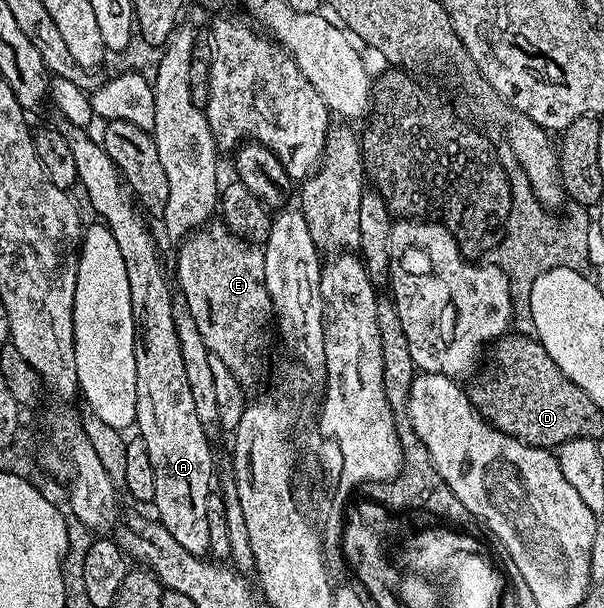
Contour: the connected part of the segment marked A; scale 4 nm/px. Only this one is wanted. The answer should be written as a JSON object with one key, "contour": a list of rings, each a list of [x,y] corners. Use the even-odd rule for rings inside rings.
{"contour":[[[62,120],[60,124],[59,131],[75,155],[75,167],[79,167],[77,180],[80,188],[85,188],[90,207],[115,235],[115,243],[119,243],[119,251],[123,254],[123,263],[127,263],[131,311],[139,330],[135,429],[143,443],[147,443],[147,455],[151,455],[151,467],[155,467],[152,504],[157,505],[156,520],[171,531],[179,547],[191,551],[191,555],[196,557],[205,557],[209,553],[207,499],[214,488],[214,446],[204,434],[204,425],[195,412],[195,399],[191,397],[191,383],[187,383],[179,331],[175,327],[175,289],[169,286],[170,274],[169,277],[165,274],[165,265],[157,254],[157,241],[145,222],[146,214],[139,208],[132,189],[123,183],[121,170],[111,155],[107,155],[104,144],[97,142],[96,145],[85,134],[84,128],[67,120]]]}

